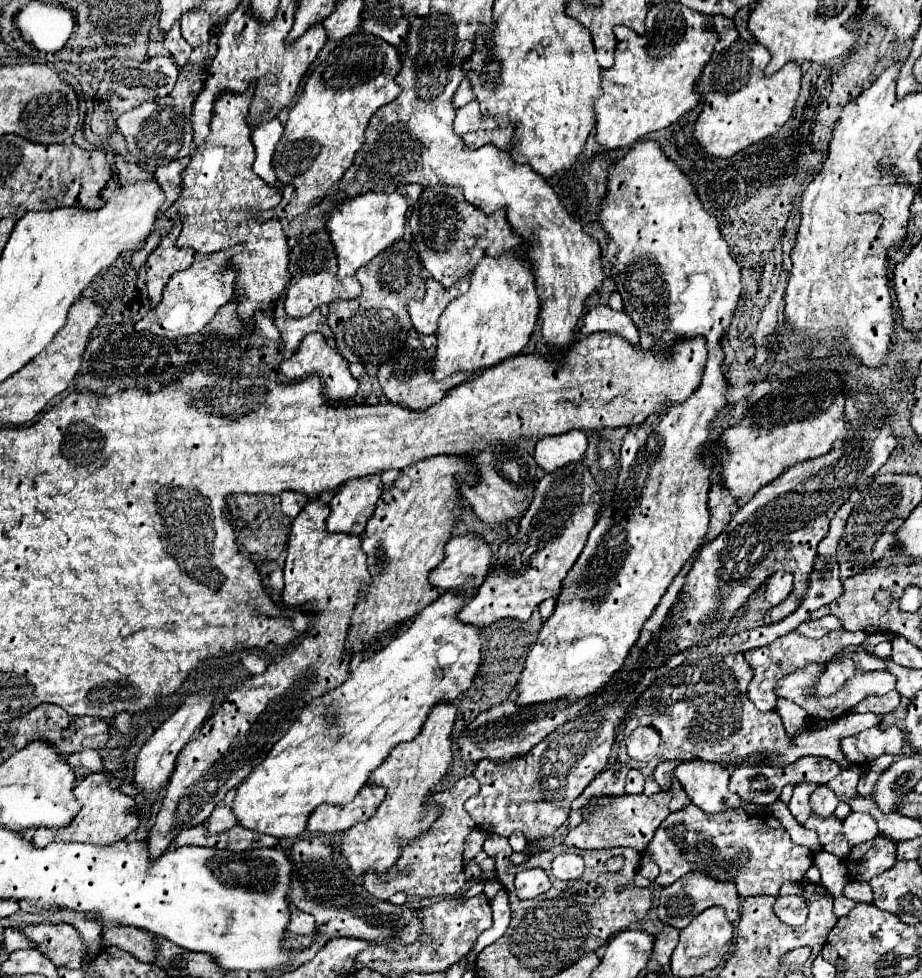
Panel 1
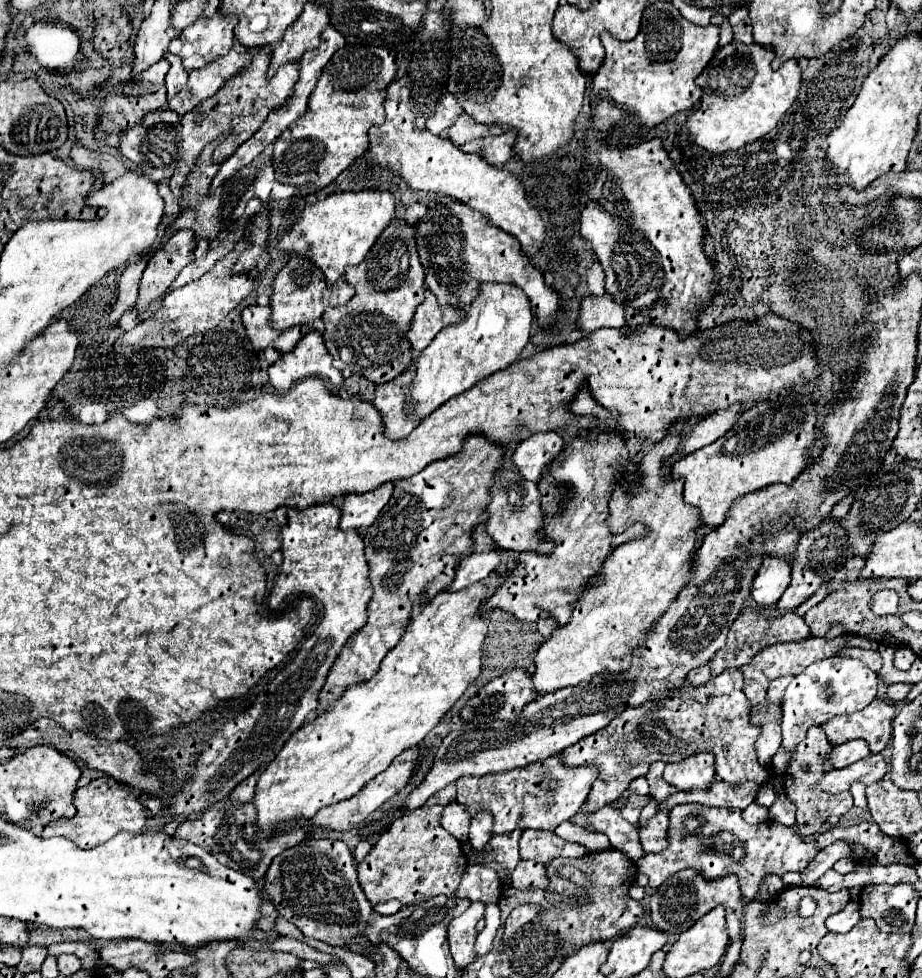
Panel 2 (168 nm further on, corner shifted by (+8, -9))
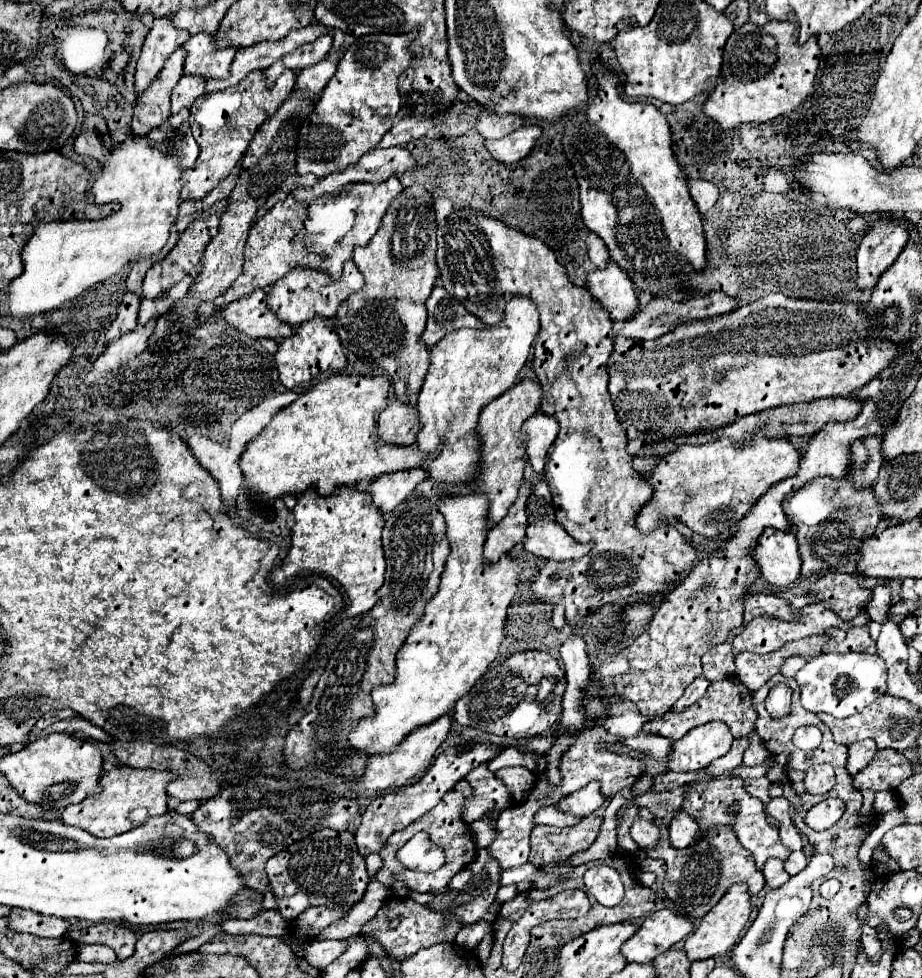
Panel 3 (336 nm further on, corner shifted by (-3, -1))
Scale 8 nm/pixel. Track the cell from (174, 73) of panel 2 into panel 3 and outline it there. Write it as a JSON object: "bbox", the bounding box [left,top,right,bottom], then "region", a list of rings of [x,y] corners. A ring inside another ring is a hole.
{"bbox":[170,76,204,114],"region":[[[182,76],[180,82],[176,84],[176,90],[172,92],[172,102],[170,102],[170,112],[176,114],[182,108],[190,108],[192,102],[204,94],[204,80],[200,76]]]}

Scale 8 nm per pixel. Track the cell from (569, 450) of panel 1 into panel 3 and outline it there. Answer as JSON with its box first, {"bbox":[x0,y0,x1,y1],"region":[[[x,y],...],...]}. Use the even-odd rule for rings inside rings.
{"bbox":[522,412,558,474],"region":[[[536,412],[524,422],[522,434],[524,434],[524,448],[528,462],[538,474],[542,474],[546,464],[546,454],[558,434],[558,422],[552,416]]]}

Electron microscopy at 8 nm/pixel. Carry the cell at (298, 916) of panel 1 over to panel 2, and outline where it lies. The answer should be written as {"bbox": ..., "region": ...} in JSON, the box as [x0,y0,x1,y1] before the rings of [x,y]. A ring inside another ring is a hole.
{"bbox":[257,900,277,932],"region":[[[265,900],[263,902],[263,914],[257,922],[257,928],[263,930],[263,932],[273,932],[275,930],[275,922],[277,922],[277,908],[273,906],[273,902]]]}

